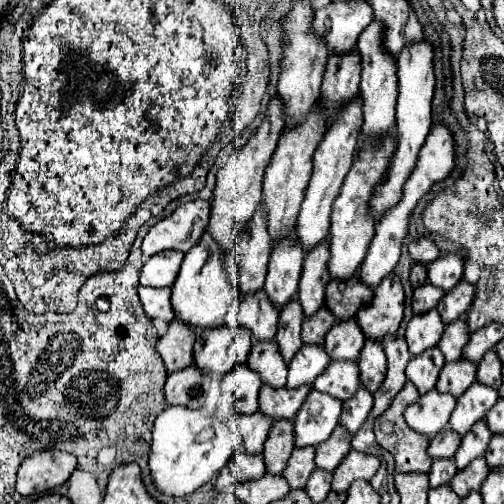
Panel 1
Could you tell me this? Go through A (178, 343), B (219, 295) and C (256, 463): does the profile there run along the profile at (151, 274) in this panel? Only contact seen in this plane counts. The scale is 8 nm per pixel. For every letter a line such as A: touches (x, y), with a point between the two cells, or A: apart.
A: apart
B: touches (179, 270)
C: apart

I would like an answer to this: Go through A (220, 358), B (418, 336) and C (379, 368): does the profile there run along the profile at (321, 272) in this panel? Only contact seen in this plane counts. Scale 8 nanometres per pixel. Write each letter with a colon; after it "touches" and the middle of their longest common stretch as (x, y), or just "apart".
A: apart
B: apart
C: apart

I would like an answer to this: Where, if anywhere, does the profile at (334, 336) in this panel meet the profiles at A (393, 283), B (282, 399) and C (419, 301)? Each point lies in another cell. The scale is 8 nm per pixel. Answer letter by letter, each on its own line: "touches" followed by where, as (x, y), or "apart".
A: touches (360, 327)
B: apart
C: apart

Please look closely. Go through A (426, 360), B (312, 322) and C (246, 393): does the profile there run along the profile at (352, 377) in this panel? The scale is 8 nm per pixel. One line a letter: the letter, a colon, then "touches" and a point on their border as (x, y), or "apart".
A: apart
B: apart
C: apart

